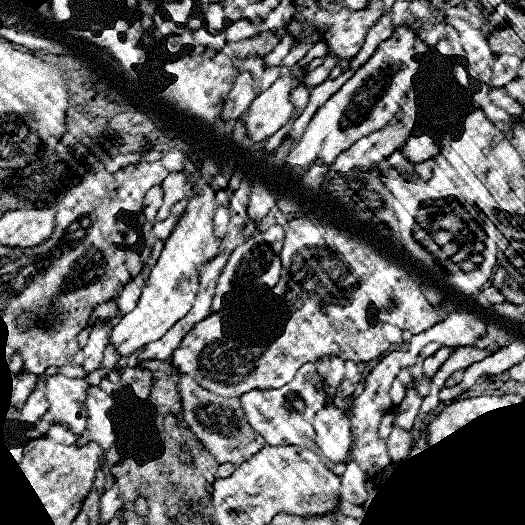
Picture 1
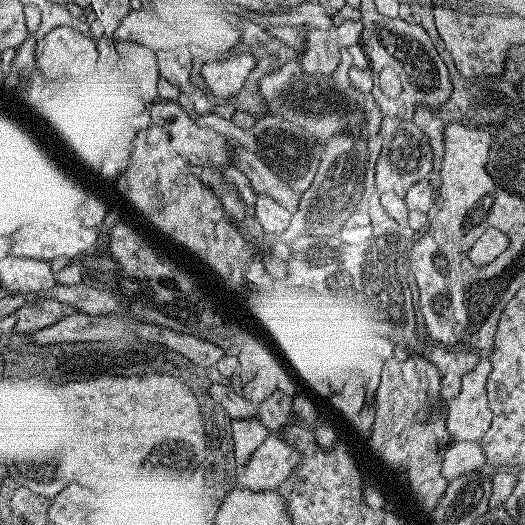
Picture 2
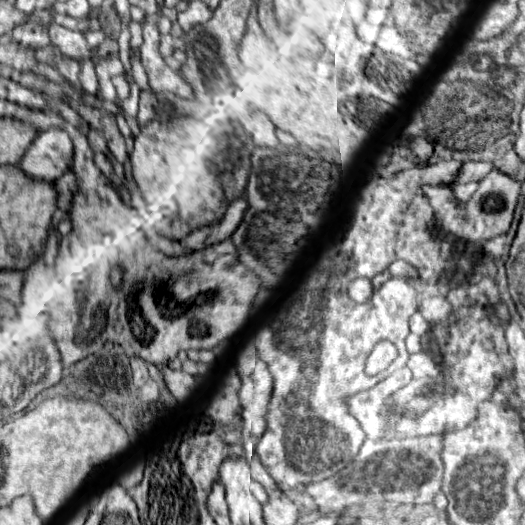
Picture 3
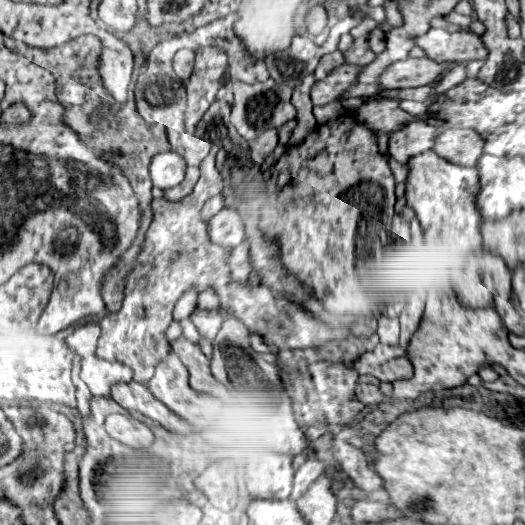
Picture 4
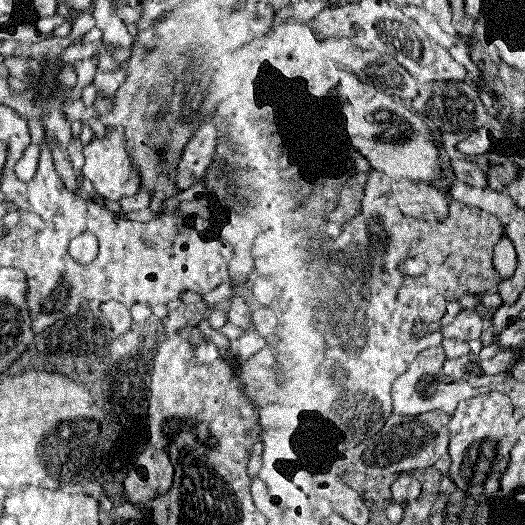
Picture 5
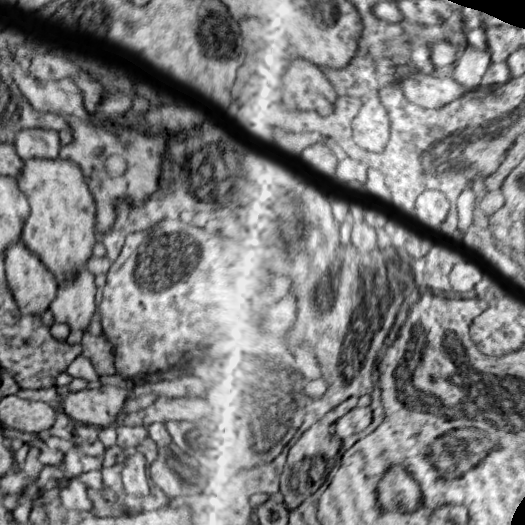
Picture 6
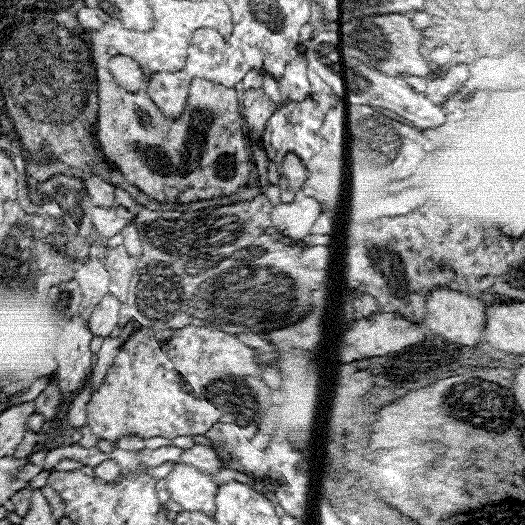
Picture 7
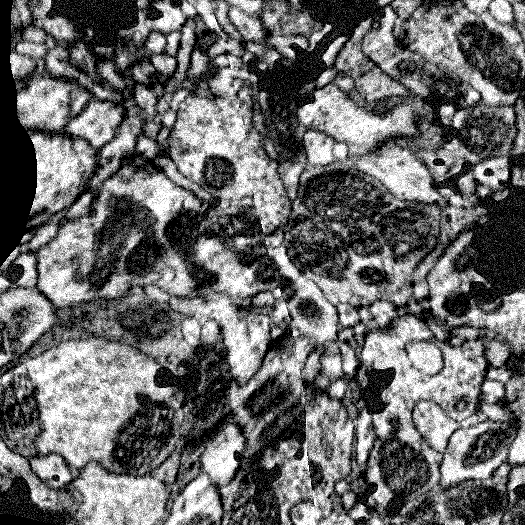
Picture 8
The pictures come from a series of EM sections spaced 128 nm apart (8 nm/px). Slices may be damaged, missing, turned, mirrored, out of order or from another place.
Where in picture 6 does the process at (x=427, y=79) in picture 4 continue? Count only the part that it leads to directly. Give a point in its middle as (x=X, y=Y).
(x=97, y=407)

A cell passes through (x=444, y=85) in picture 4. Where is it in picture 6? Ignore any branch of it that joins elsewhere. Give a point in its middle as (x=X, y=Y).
(x=46, y=395)

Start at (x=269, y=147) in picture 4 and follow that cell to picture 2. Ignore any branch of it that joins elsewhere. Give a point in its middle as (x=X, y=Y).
(x=272, y=218)

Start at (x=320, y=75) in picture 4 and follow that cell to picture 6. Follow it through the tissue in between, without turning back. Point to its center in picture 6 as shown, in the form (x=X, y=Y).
(x=127, y=435)

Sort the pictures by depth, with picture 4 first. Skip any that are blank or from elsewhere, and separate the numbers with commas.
4, 6, 2, 7, 8, 3, 5, 1

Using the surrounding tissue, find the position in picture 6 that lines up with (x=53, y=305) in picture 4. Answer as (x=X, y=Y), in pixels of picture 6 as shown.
(x=479, y=311)

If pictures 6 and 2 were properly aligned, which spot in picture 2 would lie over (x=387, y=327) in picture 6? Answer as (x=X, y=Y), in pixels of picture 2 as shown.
(x=413, y=296)

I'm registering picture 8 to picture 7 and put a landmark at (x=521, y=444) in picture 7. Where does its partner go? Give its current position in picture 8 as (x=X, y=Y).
(x=106, y=457)

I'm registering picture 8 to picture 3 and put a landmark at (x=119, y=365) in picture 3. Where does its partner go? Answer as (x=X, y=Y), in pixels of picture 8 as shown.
(x=160, y=313)

